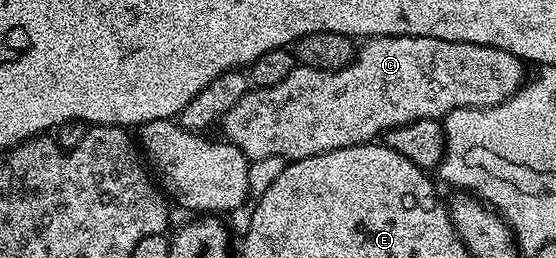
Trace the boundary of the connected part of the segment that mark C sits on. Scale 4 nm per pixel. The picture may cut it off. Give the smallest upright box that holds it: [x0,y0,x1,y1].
[222,37,526,162]

